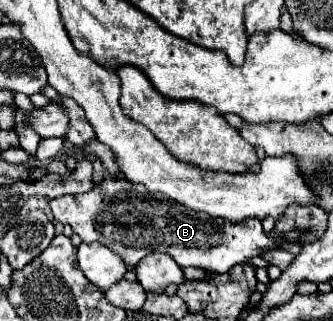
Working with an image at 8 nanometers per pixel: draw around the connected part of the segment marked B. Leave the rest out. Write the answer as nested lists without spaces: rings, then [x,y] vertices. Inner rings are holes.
[[[116,175],[104,177],[104,181],[88,193],[82,195],[62,195],[48,201],[56,221],[70,225],[74,233],[80,235],[84,243],[100,241],[126,265],[136,265],[150,253],[166,253],[180,267],[200,267],[216,273],[226,273],[238,263],[246,263],[252,257],[262,255],[264,251],[278,249],[282,243],[298,243],[304,237],[304,231],[292,229],[288,233],[266,233],[262,221],[256,217],[244,219],[240,223],[230,223],[224,219],[214,219],[206,213],[192,211],[166,195],[156,195],[146,191],[146,187],[128,183]],[[114,223],[122,223],[122,247],[116,247],[120,231],[114,229]]]

